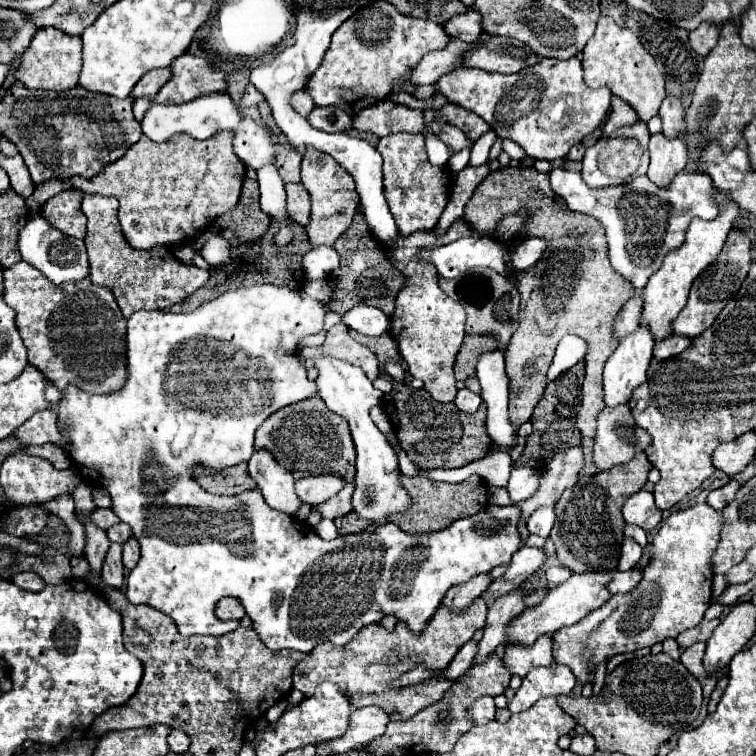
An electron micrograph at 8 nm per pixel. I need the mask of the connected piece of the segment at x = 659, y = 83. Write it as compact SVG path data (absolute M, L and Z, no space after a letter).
M601 15L597 21L595 35L583 49L583 71L585 83L591 89L609 87L613 95L625 99L639 115L641 121L649 121L657 115L661 101L665 99L665 77L657 67L657 61L643 47L637 31L617 25L611 17Z

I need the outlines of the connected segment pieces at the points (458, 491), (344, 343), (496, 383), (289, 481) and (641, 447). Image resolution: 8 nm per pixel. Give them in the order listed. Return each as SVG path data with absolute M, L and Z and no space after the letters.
M399 475L401 485L405 487L405 491L411 495L411 507L403 513L399 513L397 517L401 519L393 519L395 525L405 527L407 533L423 533L423 531L437 531L443 529L447 525L451 525L451 521L459 519L459 517L469 517L477 511L481 511L483 507L487 507L487 495L485 495L485 487L479 487L481 479L479 475L471 475L469 479L461 481L461 483L443 483L443 481L431 481L427 477L407 477L407 475Z
M333 325L327 331L325 345L320 348L306 347L300 352L300 357L305 361L313 362L314 352L319 356L332 356L348 363L355 363L365 371L365 375L375 381L379 377L379 361L375 353L371 353L367 347L351 339L347 325Z
M493 351L479 357L477 379L481 385L481 397L487 403L487 431L495 445L515 447L517 433L507 417L509 377L505 373L505 361L501 351Z
M257 449L249 459L249 473L261 489L265 501L287 515L295 515L301 499L295 493L291 471L281 467L267 449Z
M627 405L605 407L597 415L593 441L593 463L599 471L627 463L635 453L645 451L649 435L635 425Z

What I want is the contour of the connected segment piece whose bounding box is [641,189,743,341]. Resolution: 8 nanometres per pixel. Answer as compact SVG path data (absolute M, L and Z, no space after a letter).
M715 189L713 191L713 201L719 207L719 215L711 221L705 219L695 219L689 223L683 247L677 247L675 251L669 251L669 255L665 255L661 267L651 275L651 279L645 285L643 291L643 319L641 323L647 323L651 327L651 333L655 335L657 341L665 339L671 335L671 321L677 317L677 313L685 307L687 303L687 295L691 289L691 283L719 257L721 247L729 235L731 229L741 227L741 207L731 199L731 195L727 191Z

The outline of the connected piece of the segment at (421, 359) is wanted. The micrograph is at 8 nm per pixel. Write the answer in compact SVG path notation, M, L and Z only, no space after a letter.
M463 219L453 223L449 227L449 231L439 239L435 239L433 231L415 233L415 235L409 235L407 239L399 237L393 247L385 249L385 253L389 255L389 261L395 267L399 267L401 273L407 273L407 287L403 291L399 291L399 295L397 295L395 311L393 311L393 325L391 325L389 333L397 341L397 349L399 349L403 361L407 363L411 377L421 379L425 383L425 389L439 403L449 403L457 395L457 379L453 373L453 365L455 365L455 357L457 357L463 337L465 337L465 331L463 331L465 329L465 311L461 309L461 305L457 301L453 301L439 289L439 285L437 285L439 273L435 271L435 267L431 267L431 263L423 263L423 261L415 259L415 255L423 247L437 247L443 243L451 243L459 237L477 237L465 225Z

